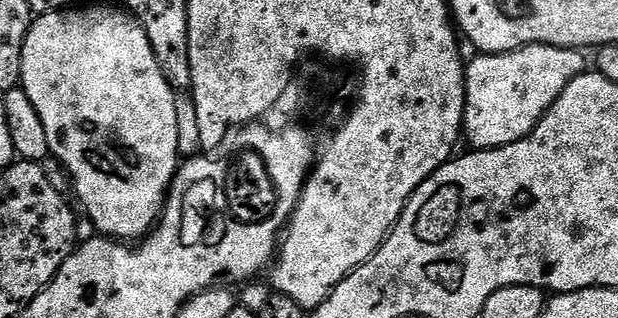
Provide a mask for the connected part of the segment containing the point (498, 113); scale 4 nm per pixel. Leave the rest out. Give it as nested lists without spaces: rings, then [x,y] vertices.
[[[524,46],[523,48],[519,48],[518,50],[512,50],[511,52],[507,52],[506,54],[483,54],[478,53],[476,55],[477,59],[474,60],[472,63],[471,61],[466,65],[465,68],[465,125],[463,127],[463,138],[464,141],[467,143],[470,142],[470,147],[473,150],[498,150],[499,148],[503,148],[507,144],[515,144],[519,140],[523,140],[529,134],[533,133],[534,128],[539,124],[539,120],[547,113],[548,110],[555,104],[555,100],[559,100],[559,96],[563,93],[563,91],[567,88],[567,84],[571,84],[574,82],[576,78],[578,78],[581,74],[586,73],[587,66],[585,66],[585,58],[580,49],[572,50],[571,48],[563,48],[562,46]]]

